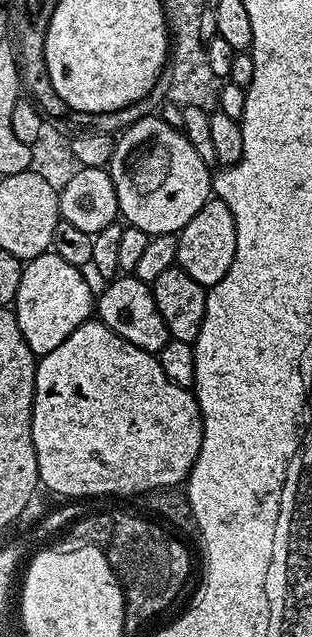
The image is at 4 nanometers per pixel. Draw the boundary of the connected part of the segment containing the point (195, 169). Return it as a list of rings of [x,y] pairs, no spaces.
[[[157,114],[149,115],[141,121],[135,122],[134,125],[116,137],[113,145],[113,156],[108,162],[107,171],[113,183],[113,194],[119,202],[119,213],[123,217],[124,223],[148,232],[150,236],[158,236],[164,232],[180,233],[181,228],[187,226],[187,222],[191,222],[191,218],[195,218],[195,214],[199,214],[199,210],[211,198],[211,169],[203,162],[203,158],[199,158],[199,154],[195,154],[195,146],[191,146],[191,142],[184,132],[180,128],[172,128]]]

